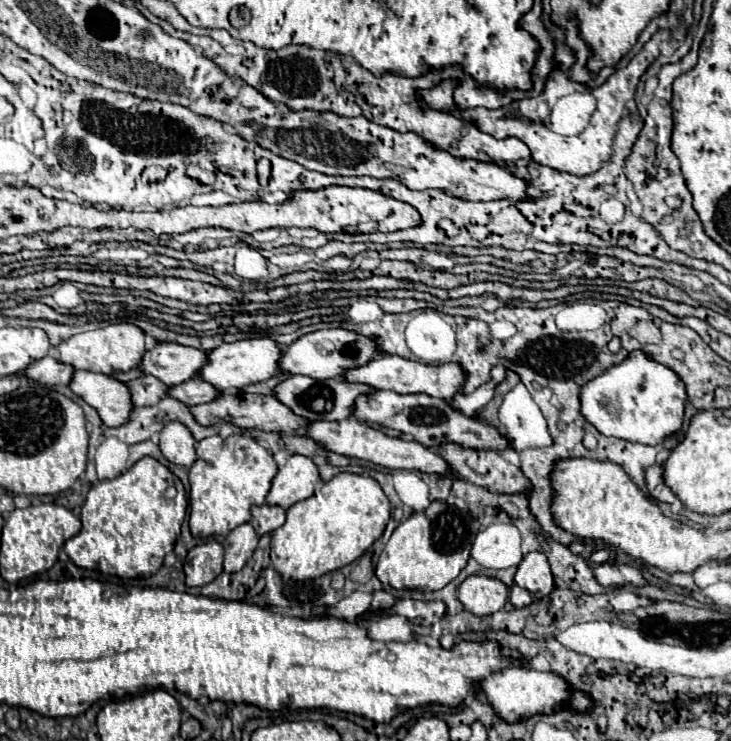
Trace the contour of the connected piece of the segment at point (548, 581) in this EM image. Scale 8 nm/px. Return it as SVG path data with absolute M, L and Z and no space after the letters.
M529 552L517 568L515 584L529 590L537 600L551 594L553 574L549 570L547 556L541 552Z

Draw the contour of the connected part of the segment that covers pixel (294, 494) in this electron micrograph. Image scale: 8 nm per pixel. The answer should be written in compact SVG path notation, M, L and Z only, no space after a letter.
M291 456L283 468L279 468L271 490L267 494L269 506L281 506L291 508L293 504L309 498L317 488L319 472L311 458L307 456Z

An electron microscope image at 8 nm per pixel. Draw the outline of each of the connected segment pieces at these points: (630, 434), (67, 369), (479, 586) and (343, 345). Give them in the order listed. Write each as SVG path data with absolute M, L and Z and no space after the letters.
M641 350L631 352L627 360L593 378L581 390L581 414L601 434L651 446L663 442L669 434L681 428L685 406L685 384L673 370L653 362Z
M51 356L37 360L37 364L29 364L29 368L25 368L25 372L17 372L17 376L25 376L29 380L35 380L41 386L69 384L71 374L73 374L71 366L65 366Z
M469 576L459 586L459 600L475 616L489 616L505 606L507 586L489 576Z
M329 328L329 330L319 330L301 336L293 344L281 350L281 372L289 374L303 374L311 376L315 380L327 380L327 378L339 378L345 370L349 368L359 368L367 364L375 356L377 348L373 338L343 330L343 328Z

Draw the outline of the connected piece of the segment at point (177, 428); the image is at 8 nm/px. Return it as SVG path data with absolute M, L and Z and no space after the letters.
M169 422L163 426L159 448L163 458L177 466L189 468L197 460L195 440L187 430L187 426L183 426L181 422Z

